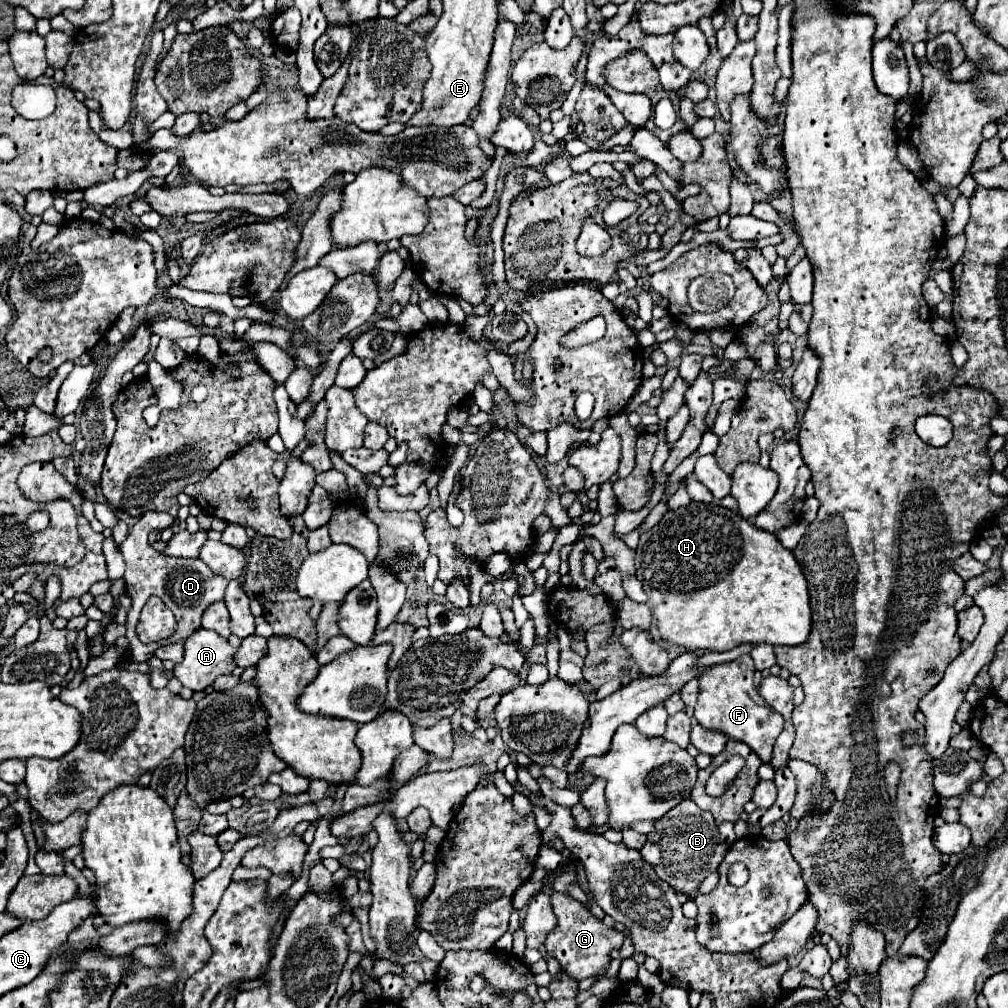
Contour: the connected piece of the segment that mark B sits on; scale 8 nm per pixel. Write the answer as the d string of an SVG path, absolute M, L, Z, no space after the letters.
M684 799L662 819L656 821L656 829L648 835L648 841L642 847L640 855L654 867L656 875L666 881L674 891L686 897L694 897L706 875L722 863L726 851L728 847L720 845L718 825L714 817L698 809L690 799Z

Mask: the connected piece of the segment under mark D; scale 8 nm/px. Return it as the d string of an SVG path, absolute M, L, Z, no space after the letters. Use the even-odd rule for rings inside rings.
M148 511L136 521L136 525L130 529L126 541L120 545L120 551L122 551L124 561L126 561L126 573L124 573L126 593L132 599L132 609L128 611L128 621L126 621L126 629L128 629L126 637L130 639L126 659L136 661L136 663L146 661L159 647L176 643L178 639L186 639L196 629L200 629L202 611L210 603L224 599L224 589L228 583L228 579L214 575L200 559L174 559L174 557L168 557L168 555L152 549L148 545L148 531L150 529L162 529L164 525L168 525L168 517L164 513ZM150 595L158 595L166 603L166 607L172 609L178 627L176 627L176 633L171 637L157 643L144 645L136 635L136 623L138 623L138 615L140 615L142 607Z

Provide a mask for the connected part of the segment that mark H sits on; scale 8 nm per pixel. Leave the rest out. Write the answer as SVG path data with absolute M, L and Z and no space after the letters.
M692 501L686 507L668 509L658 525L640 533L640 543L638 543L634 553L636 553L636 557L634 557L636 559L636 579L642 583L646 595L648 595L648 603L652 605L652 615L656 617L660 637L670 641L670 643L682 645L686 651L698 651L698 649L702 649L702 651L730 651L730 649L734 649L742 643L798 645L798 643L804 643L806 635L810 633L812 613L810 613L810 603L808 603L808 587L806 587L806 579L804 579L804 575L800 571L800 565L796 563L792 551L786 549L776 535L770 535L768 531L762 531L762 529L754 527L752 521L746 521L736 511L730 511L716 501L712 501L712 503Z

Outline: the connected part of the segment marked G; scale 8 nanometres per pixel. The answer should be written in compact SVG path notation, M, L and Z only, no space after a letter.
M552 891L550 893L550 903L552 903L552 909L554 909L554 915L558 919L558 925L556 929L550 933L550 939L546 939L546 951L558 959L558 963L562 965L562 971L580 981L580 979L588 979L592 975L596 975L604 965L608 965L612 961L610 953L614 949L620 949L626 935L622 931L616 931L612 927L606 927L600 919L596 919L590 909L568 897L568 895L562 895L558 891Z

